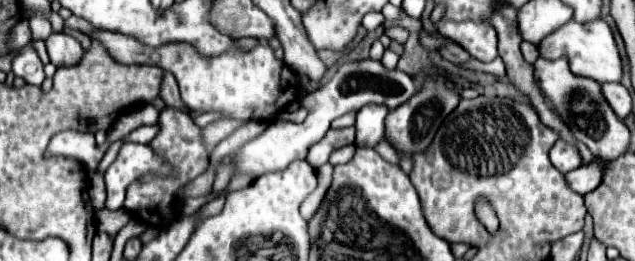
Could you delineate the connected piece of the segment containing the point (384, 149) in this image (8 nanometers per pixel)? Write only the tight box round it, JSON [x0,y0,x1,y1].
[374,139,398,165]

